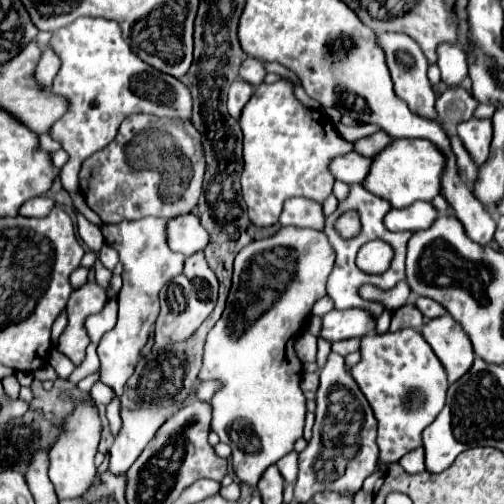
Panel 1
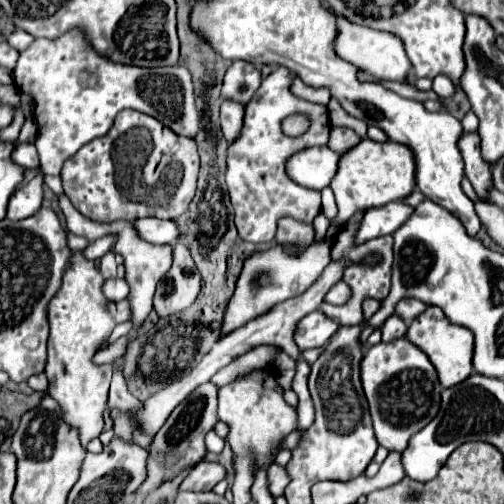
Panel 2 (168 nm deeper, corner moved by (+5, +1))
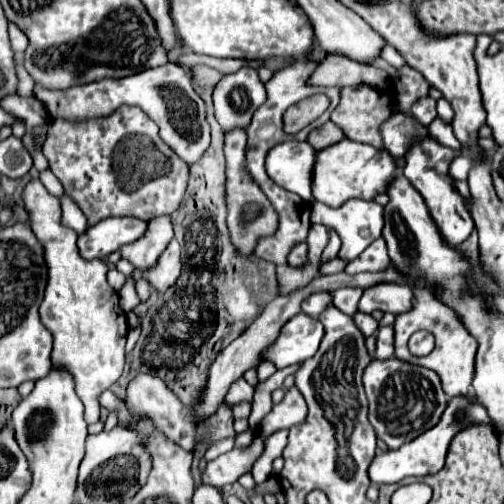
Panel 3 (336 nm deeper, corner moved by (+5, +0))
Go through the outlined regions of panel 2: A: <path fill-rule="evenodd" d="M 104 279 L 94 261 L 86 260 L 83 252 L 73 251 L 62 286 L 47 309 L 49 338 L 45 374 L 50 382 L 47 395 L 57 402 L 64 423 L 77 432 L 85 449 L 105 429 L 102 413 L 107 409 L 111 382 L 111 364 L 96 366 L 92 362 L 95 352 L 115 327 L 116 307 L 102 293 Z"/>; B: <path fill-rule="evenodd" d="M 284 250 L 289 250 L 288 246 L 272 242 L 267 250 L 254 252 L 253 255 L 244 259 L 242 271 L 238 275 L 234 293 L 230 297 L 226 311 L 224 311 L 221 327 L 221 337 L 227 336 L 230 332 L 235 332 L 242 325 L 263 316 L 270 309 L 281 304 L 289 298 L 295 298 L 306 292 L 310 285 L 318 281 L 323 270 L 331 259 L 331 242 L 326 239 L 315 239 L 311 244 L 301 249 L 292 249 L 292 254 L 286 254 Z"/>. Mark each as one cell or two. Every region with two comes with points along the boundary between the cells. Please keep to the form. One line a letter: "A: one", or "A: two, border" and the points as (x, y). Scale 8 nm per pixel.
A: one
B: one

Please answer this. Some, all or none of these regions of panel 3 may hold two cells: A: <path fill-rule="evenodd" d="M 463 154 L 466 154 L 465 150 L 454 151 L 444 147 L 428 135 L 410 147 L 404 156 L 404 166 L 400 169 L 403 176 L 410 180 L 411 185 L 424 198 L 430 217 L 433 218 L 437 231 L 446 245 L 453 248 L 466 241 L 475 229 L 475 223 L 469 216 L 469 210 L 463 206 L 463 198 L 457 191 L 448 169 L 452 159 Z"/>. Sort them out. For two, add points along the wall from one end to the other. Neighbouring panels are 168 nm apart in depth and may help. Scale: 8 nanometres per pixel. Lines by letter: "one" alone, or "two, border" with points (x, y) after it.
A: one

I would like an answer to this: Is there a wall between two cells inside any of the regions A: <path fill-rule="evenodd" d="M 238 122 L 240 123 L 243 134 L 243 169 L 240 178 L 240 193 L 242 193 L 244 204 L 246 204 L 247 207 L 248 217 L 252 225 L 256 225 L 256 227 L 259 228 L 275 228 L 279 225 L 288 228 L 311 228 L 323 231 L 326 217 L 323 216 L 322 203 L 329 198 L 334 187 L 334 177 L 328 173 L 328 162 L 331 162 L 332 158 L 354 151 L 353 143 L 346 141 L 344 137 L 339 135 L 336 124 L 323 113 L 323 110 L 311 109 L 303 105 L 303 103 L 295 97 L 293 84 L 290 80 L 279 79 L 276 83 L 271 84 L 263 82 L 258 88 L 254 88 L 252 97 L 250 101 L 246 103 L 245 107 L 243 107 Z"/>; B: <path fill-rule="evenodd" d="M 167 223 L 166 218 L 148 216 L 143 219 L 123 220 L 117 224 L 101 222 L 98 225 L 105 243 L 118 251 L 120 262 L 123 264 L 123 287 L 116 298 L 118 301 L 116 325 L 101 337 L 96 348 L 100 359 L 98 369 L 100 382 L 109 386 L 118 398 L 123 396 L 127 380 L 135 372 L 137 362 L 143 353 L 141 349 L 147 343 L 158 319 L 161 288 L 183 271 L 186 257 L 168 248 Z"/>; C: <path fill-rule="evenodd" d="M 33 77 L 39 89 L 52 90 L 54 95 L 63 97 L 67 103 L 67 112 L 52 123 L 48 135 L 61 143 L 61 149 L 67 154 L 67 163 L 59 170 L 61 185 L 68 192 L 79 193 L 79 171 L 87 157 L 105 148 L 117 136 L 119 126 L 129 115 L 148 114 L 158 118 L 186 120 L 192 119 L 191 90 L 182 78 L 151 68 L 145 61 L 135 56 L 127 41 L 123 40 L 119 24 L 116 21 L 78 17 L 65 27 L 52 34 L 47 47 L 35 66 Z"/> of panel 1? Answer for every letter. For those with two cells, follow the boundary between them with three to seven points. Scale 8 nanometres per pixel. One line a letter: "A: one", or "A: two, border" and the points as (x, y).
A: two, border (321, 204), (304, 196), (290, 196), (283, 203), (281, 215), (277, 221), (278, 224)
B: one
C: two, border (46, 47), (59, 59), (59, 68), (53, 77), (50, 89)

